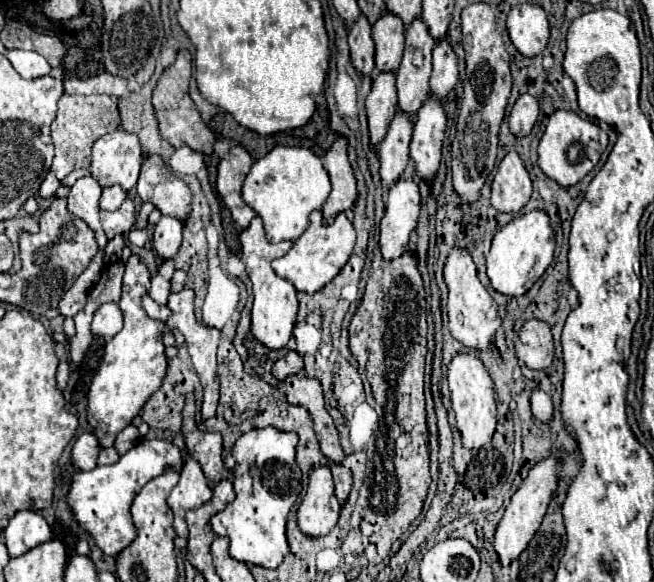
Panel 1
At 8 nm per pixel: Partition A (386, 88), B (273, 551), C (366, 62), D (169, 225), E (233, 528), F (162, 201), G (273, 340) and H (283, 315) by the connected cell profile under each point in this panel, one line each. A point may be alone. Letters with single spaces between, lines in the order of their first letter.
A
B E
C
D
F
G H

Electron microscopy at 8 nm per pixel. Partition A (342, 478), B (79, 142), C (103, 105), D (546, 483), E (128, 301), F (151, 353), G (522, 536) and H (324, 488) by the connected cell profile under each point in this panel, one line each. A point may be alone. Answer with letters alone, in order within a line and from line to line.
A
B C
D G
E F
H

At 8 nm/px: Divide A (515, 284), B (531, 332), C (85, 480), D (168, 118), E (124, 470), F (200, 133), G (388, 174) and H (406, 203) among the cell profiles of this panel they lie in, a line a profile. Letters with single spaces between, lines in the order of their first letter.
A
B
C E
D F
G
H

